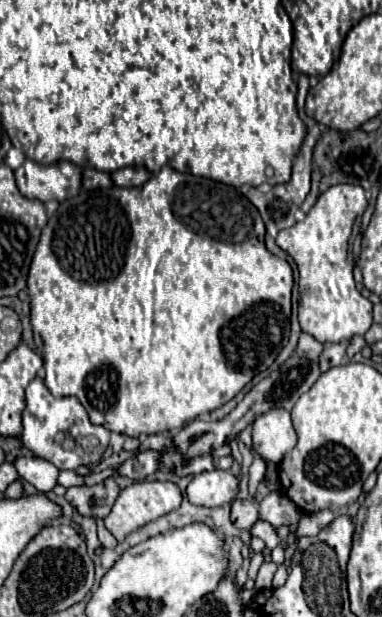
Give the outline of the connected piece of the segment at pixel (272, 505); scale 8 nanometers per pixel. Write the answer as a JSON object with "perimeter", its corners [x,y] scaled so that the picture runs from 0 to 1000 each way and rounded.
{"perimeter":[[[709,797],[678,814],[678,843],[704,846],[709,853],[757,853],[772,849],[783,840],[783,823],[741,797]]]}

